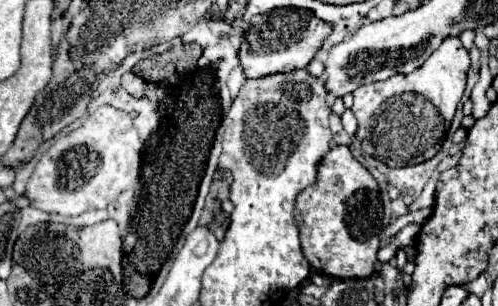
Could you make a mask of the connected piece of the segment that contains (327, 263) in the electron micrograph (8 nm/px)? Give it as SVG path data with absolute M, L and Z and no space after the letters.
M333 146L319 164L317 182L295 200L295 224L301 236L303 256L309 264L333 278L369 278L375 272L379 234L383 228L383 204L379 184L361 166L347 146Z

